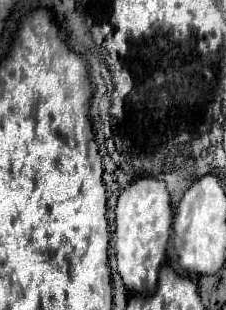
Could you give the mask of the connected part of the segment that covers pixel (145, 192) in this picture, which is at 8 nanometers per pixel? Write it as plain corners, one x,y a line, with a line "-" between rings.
138,178
130,186
126,186
116,204
116,230
114,230
114,244
116,244
116,260
118,272
130,292
136,294
154,294
158,270
166,256
166,246
170,238
172,226
172,204
166,190
166,184
156,178

